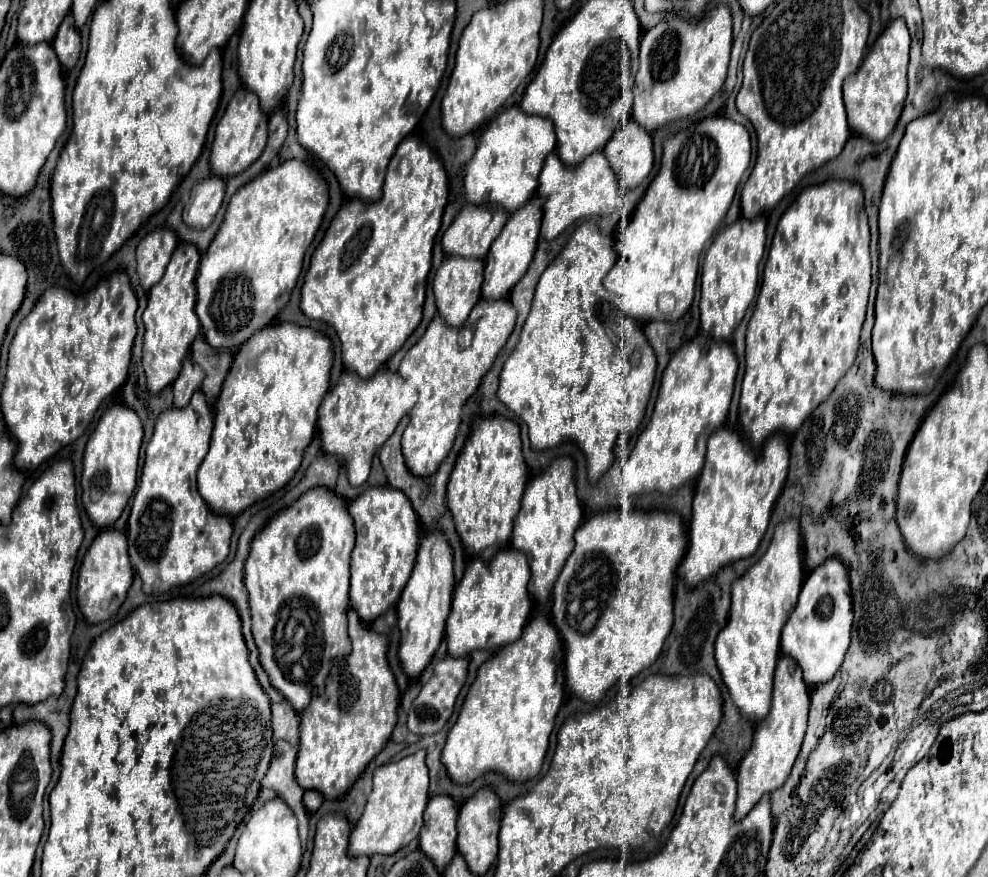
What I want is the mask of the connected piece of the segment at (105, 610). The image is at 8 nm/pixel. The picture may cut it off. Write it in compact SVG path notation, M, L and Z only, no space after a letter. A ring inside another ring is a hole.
M110 529L102 531L94 543L90 545L88 553L84 555L82 567L78 571L78 605L80 611L84 613L88 623L100 623L118 613L120 605L126 599L126 593L132 585L134 571L128 555L128 539L122 531Z

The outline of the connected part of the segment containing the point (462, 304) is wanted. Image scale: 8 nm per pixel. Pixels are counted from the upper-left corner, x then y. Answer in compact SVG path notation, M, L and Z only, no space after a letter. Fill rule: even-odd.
M448 255L440 269L434 275L434 297L438 305L438 313L448 321L450 327L460 327L468 319L472 307L480 299L480 289L484 281L484 261L476 259L464 259L464 257L452 257Z

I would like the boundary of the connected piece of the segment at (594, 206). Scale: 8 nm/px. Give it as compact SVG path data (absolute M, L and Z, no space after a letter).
M552 151L546 157L544 169L540 173L538 195L546 197L544 221L542 221L542 231L540 231L540 235L544 239L558 237L568 225L572 225L580 217L586 217L586 215L610 215L616 209L616 205L620 203L616 175L612 173L612 167L608 165L602 151L596 151L596 153L588 155L576 167L564 165L558 159L556 151Z

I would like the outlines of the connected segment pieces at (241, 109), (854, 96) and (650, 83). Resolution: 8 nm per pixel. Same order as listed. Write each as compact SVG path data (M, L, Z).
M242 87L232 97L224 117L216 127L216 137L210 155L212 171L220 177L230 177L248 169L262 155L266 141L268 141L268 115L260 109L260 101L256 101L256 93L248 93L248 89Z
M894 19L882 35L876 39L872 51L862 61L856 75L844 83L844 105L848 113L848 125L868 141L884 141L902 113L906 99L906 69L908 69L910 33L904 19Z
M718 5L698 23L690 21L660 21L656 27L648 29L640 41L640 71L634 83L634 107L632 115L648 131L654 131L670 121L684 119L700 111L724 85L728 59L732 47L732 15L728 5Z

